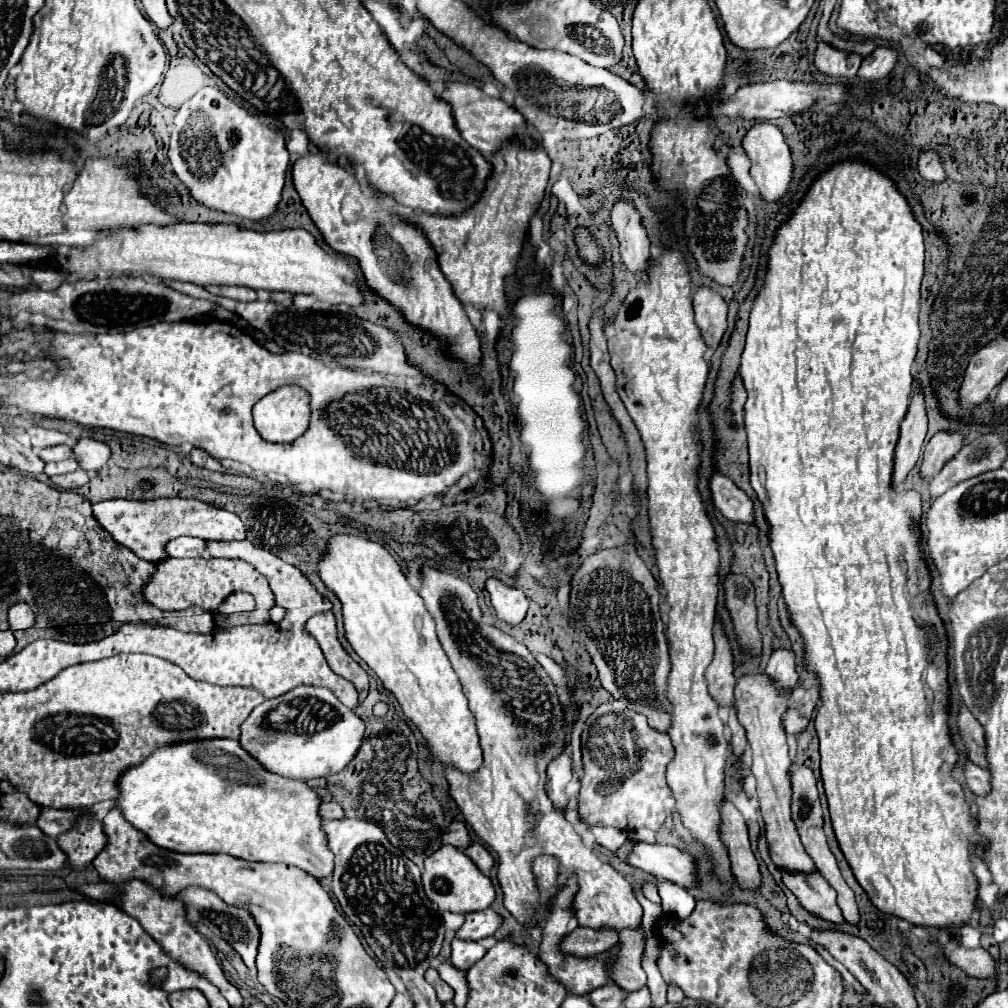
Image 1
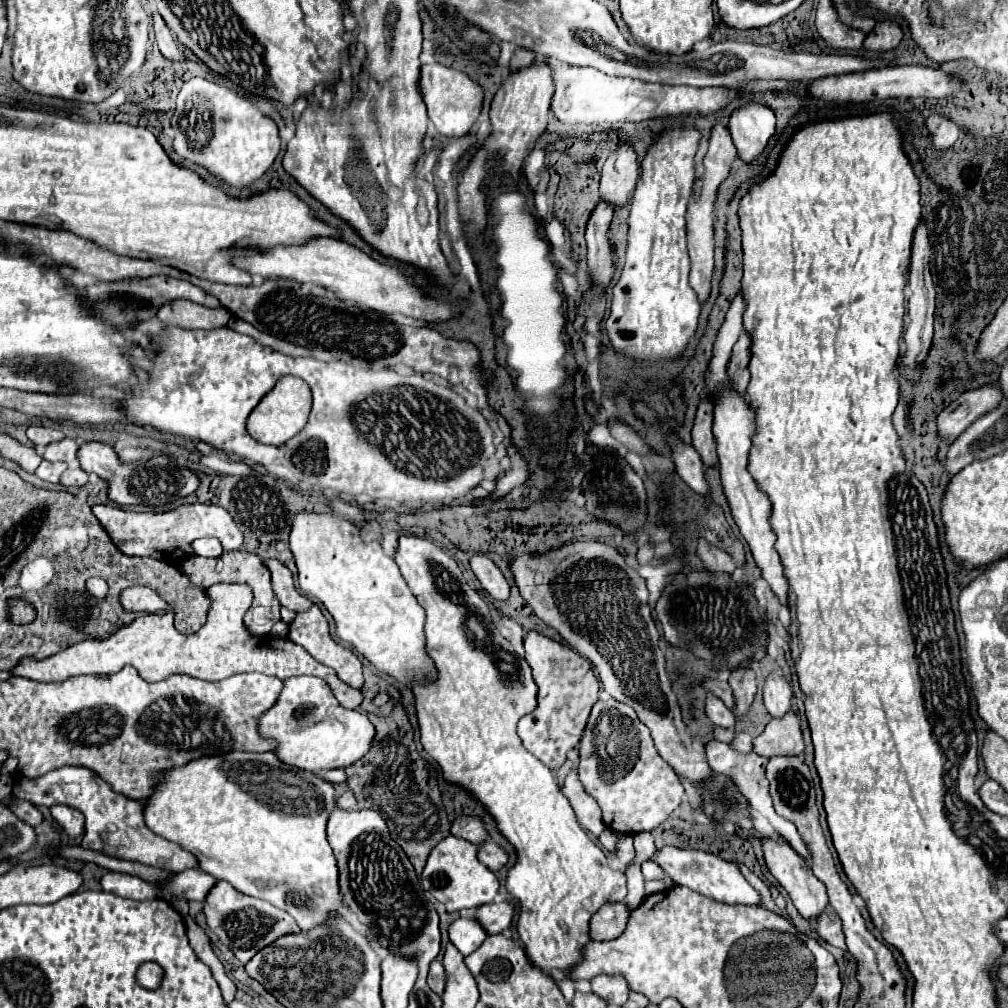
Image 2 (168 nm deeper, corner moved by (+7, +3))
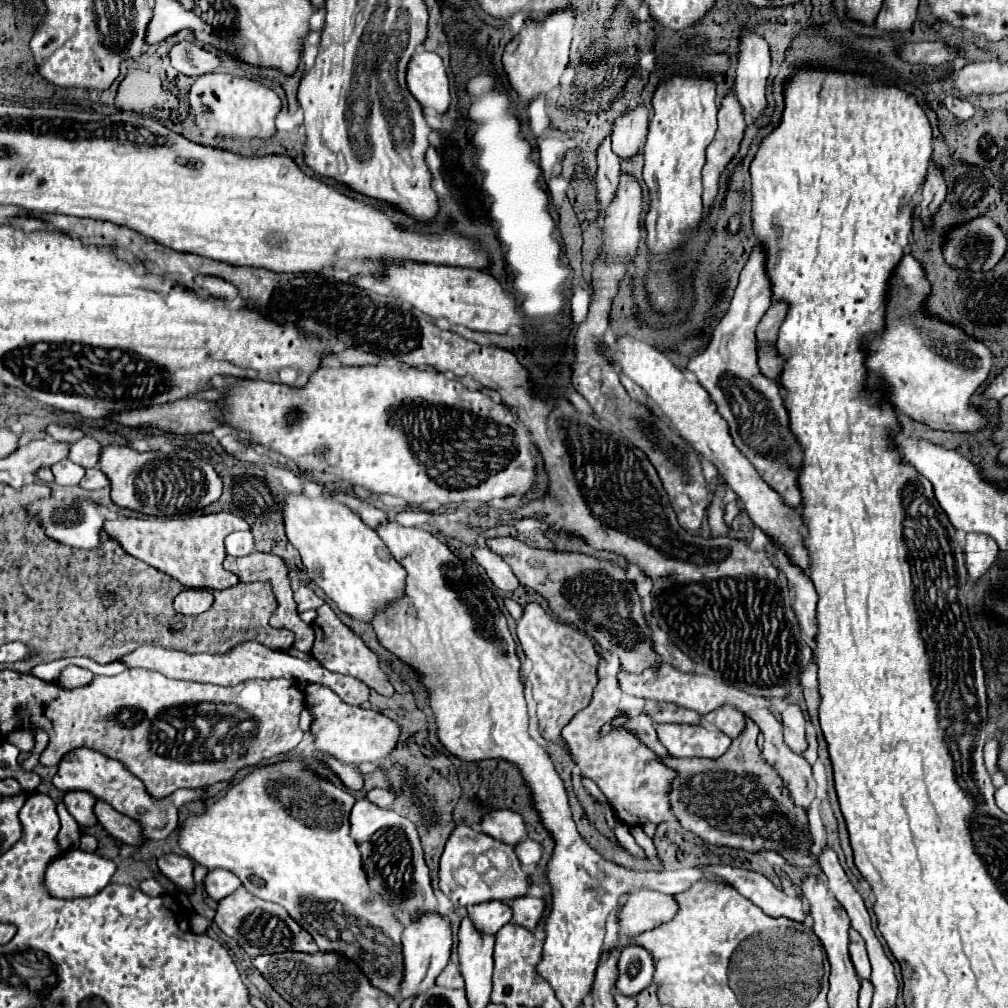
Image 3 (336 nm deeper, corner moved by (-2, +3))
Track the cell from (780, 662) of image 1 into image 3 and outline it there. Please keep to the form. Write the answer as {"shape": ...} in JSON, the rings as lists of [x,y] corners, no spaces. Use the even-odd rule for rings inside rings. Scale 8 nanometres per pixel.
{"shape":[[[789,704],[785,708],[785,712],[781,714],[781,720],[783,720],[783,728],[785,728],[787,746],[793,752],[803,754],[807,748],[807,736],[805,736],[805,716],[803,716],[801,708],[797,704]]]}

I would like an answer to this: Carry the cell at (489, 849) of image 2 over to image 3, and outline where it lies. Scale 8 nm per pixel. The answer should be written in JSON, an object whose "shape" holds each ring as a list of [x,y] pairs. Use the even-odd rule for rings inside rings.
{"shape":[[[525,838],[521,844],[515,846],[515,852],[517,852],[517,858],[521,860],[523,866],[529,866],[529,864],[537,864],[543,856],[543,846],[531,838]]]}

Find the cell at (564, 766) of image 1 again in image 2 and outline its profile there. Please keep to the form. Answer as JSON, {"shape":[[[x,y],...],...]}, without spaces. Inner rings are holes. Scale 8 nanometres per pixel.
{"shape":[[[538,632],[524,636],[526,660],[538,684],[538,708],[518,722],[524,746],[550,770],[560,770],[566,754],[578,744],[592,706],[598,702],[598,680],[590,662],[568,644],[554,642]]]}

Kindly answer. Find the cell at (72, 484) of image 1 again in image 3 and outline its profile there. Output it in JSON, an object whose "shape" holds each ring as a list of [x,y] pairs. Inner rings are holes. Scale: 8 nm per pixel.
{"shape":[[[89,468],[81,480],[81,486],[87,490],[95,490],[95,488],[105,488],[109,486],[109,478],[99,470],[99,468]]]}

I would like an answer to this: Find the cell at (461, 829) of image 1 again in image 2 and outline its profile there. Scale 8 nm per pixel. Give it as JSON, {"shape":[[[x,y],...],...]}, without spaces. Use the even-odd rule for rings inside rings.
{"shape":[[[458,816],[452,822],[450,834],[456,836],[456,838],[464,838],[472,844],[482,844],[488,838],[484,824],[480,822],[480,818],[474,818],[474,816]]]}

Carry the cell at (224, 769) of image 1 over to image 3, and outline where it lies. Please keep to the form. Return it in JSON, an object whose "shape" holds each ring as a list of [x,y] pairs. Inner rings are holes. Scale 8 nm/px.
{"shape":[[[285,760],[247,768],[245,776],[231,784],[223,796],[207,802],[201,816],[191,814],[179,826],[179,844],[197,864],[209,870],[225,868],[237,872],[253,896],[283,906],[313,936],[321,952],[347,956],[359,964],[375,988],[397,998],[403,976],[403,924],[397,920],[391,904],[369,888],[369,880],[361,868],[361,852],[349,836],[349,812],[355,798],[343,786],[335,786],[315,774],[291,774],[307,772],[303,766],[305,760]]]}

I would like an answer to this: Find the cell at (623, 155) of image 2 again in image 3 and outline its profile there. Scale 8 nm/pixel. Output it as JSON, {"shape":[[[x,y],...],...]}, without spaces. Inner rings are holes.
{"shape":[[[639,104],[627,108],[613,122],[613,152],[623,158],[633,158],[641,150],[641,142],[647,136],[649,126],[649,108]]]}

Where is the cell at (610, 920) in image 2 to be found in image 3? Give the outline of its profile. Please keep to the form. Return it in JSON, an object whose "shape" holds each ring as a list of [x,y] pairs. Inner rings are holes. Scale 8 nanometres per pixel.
{"shape":[[[647,888],[635,890],[629,894],[629,900],[619,914],[621,924],[619,938],[629,938],[653,930],[663,922],[669,922],[675,914],[677,914],[675,896]]]}

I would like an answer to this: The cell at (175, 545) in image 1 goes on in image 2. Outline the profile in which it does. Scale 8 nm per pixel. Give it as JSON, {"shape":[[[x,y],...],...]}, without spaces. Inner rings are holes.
{"shape":[[[200,538],[200,540],[194,540],[190,544],[190,548],[192,548],[192,552],[196,556],[212,556],[212,558],[222,556],[222,552],[224,552],[222,546],[220,546],[220,542],[216,538]]]}

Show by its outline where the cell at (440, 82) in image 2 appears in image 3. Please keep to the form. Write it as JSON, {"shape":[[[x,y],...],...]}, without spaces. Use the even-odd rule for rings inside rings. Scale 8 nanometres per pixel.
{"shape":[[[417,52],[409,60],[407,88],[419,100],[421,106],[433,106],[439,114],[447,112],[451,94],[449,78],[443,60],[435,52]]]}

